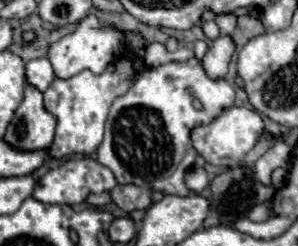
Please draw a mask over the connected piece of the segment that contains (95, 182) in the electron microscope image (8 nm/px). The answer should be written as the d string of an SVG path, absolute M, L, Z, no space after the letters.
M82 157L82 159L68 159L62 165L48 169L40 179L38 187L34 189L32 197L42 201L42 203L66 203L66 205L78 205L84 203L88 193L104 193L112 191L116 187L116 177L112 171L104 165L100 165L92 157Z

